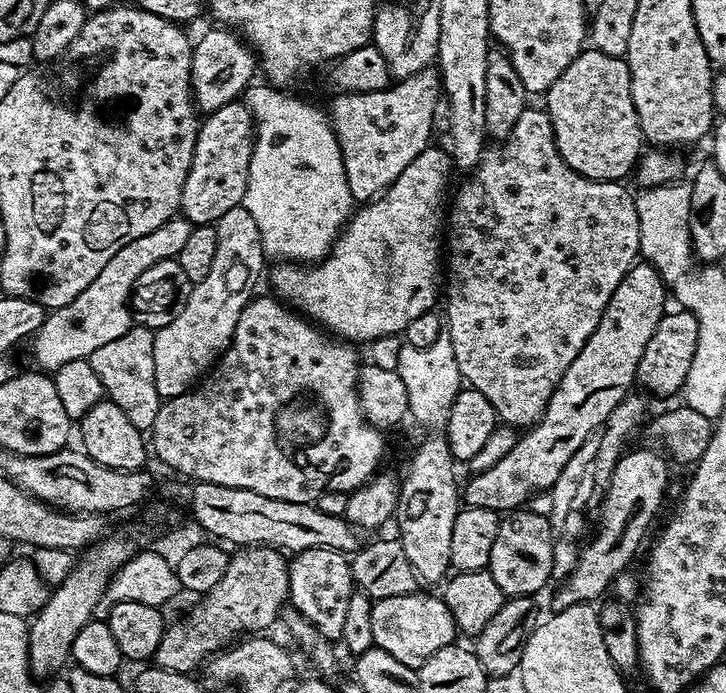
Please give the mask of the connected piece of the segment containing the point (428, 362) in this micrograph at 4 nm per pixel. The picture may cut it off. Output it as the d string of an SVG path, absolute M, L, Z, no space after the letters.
M444 323L439 330L437 341L428 347L410 347L402 345L396 336L384 336L380 340L371 341L367 348L367 359L370 363L382 366L382 370L396 370L402 378L406 387L411 419L414 418L420 425L428 428L426 430L443 431L448 424L450 406L462 386L462 377L454 359L448 324Z

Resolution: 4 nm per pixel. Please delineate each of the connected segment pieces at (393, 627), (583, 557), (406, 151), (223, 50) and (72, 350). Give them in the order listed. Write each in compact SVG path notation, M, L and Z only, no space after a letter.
M417 590L398 598L382 598L372 606L371 624L374 626L374 645L394 654L398 662L419 670L438 650L457 639L458 629L446 602L439 595L423 596Z
M634 448L625 451L614 466L614 474L598 509L600 521L597 524L595 521L590 539L581 547L574 570L559 585L560 593L552 600L553 609L599 601L605 595L603 592L613 587L616 577L635 558L652 519L659 514L664 504L664 491L668 488L669 461L659 451L656 453L648 448Z
M436 66L424 68L421 72L401 79L399 82L393 83L382 92L341 92L333 95L332 112L330 111L330 123L336 137L338 138L338 146L342 150L342 162L346 166L346 186L350 186L350 194L353 201L371 202L380 196L394 182L394 178L398 178L398 174L402 174L402 170L406 170L406 166L410 166L410 162L414 162L414 158L418 158L418 154L422 154L422 150L426 150L433 143L434 137L434 105L442 99L442 87L440 79L440 70Z
M212 26L200 41L195 41L192 49L192 99L197 109L207 114L233 103L247 89L253 79L252 71L255 73L257 68L257 53L235 31Z
M173 218L158 226L158 230L150 230L150 234L142 234L142 238L134 238L102 266L102 274L74 298L61 308L53 308L44 317L44 324L31 337L32 360L37 369L45 374L56 373L66 362L87 360L98 346L106 346L106 342L114 342L114 338L122 338L126 330L133 327L134 316L130 311L130 297L136 280L145 272L163 260L174 258L182 250L186 238L190 238L193 225L189 220Z

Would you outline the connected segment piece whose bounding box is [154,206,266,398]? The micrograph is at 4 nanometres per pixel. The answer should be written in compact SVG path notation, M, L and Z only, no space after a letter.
M243 206L226 210L214 227L220 241L210 274L192 286L190 298L178 318L154 332L154 382L161 398L189 391L224 355L232 345L238 314L252 301L256 283L264 272L262 238L250 210Z

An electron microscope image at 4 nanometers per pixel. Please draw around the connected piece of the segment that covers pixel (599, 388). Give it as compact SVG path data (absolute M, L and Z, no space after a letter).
M637 262L632 265L626 278L618 282L618 290L614 290L594 334L586 338L586 346L578 350L578 358L574 358L566 374L562 374L562 382L558 382L540 419L517 439L514 450L510 450L510 454L506 454L502 462L490 466L490 470L482 470L467 477L468 485L463 485L462 496L471 507L495 508L497 512L504 514L527 505L524 503L539 488L548 490L554 482L558 482L558 474L562 474L562 466L566 466L566 462L574 458L578 446L582 446L582 442L586 442L586 438L590 438L590 434L606 422L610 410L614 410L614 406L618 406L618 402L622 402L624 397L633 391L636 384L636 371L642 362L642 354L646 354L646 342L654 338L654 330L658 330L658 322L666 314L664 292L666 296L665 282L660 277L660 271L653 264Z

